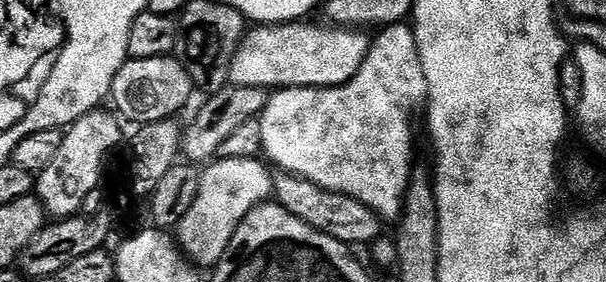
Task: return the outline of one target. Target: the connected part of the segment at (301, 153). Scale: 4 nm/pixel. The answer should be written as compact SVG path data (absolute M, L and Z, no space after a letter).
M406 22L390 24L373 37L360 70L347 84L335 88L277 89L260 117L262 150L265 159L275 169L301 176L325 192L351 196L356 202L371 208L382 221L394 222L402 215L410 177L416 168L414 115L418 111L421 113L427 104L428 82L424 78L413 27Z

